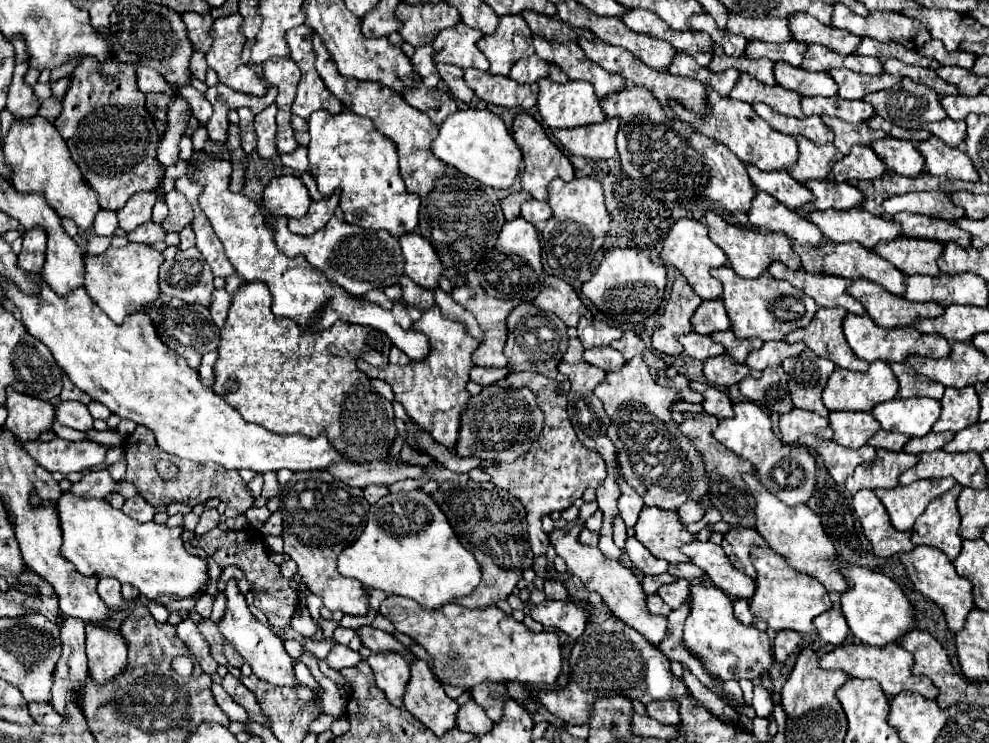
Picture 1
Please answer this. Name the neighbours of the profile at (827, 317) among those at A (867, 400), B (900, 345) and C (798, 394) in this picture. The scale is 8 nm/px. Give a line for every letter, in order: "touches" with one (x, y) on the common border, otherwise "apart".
A: touches (854, 369)
B: touches (849, 344)
C: touches (821, 357)

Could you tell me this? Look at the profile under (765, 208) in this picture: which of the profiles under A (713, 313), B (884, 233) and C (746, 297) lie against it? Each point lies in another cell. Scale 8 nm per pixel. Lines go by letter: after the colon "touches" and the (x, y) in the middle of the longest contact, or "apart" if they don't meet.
A: apart
B: touches (815, 225)
C: apart

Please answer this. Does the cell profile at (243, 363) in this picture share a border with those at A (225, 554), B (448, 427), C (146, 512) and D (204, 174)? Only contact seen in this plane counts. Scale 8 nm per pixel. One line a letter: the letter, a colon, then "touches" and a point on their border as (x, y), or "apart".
A: apart
B: touches (360, 369)
C: apart
D: touches (271, 308)

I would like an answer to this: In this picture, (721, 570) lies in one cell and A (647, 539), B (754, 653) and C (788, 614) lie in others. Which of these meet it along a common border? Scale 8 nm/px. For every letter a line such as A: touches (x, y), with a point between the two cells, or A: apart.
A: touches (683, 545)
B: touches (720, 589)
C: touches (754, 589)

